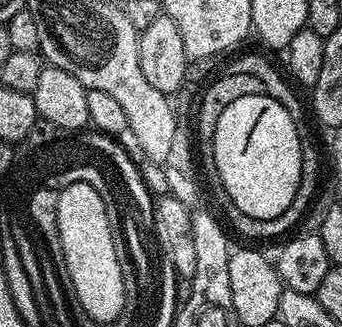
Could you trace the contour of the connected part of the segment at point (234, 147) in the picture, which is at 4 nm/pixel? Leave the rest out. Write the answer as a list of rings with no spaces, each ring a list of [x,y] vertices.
[[[250,93],[234,103],[229,103],[225,111],[221,111],[221,119],[217,119],[217,127],[213,135],[213,155],[217,163],[217,171],[221,175],[221,183],[231,189],[231,197],[247,209],[247,213],[255,213],[255,217],[271,217],[271,213],[279,213],[287,201],[291,201],[291,193],[295,193],[295,182],[300,182],[302,175],[301,139],[295,126],[295,118],[289,111],[273,98],[265,94]]]

